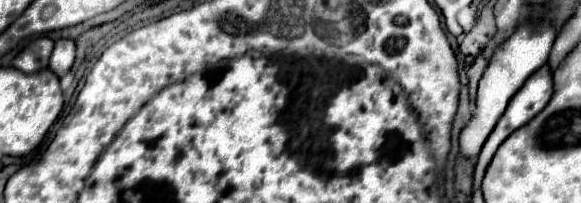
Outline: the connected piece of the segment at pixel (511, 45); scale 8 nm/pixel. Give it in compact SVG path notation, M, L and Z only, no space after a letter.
M523 23L503 45L499 45L499 49L495 51L483 79L479 81L475 115L461 133L461 153L463 155L467 155L471 159L477 159L485 139L489 137L495 123L503 115L503 111L505 111L507 103L511 101L511 97L523 87L527 77L531 77L539 67L543 67L547 63L553 41L555 41L555 29L553 27Z

